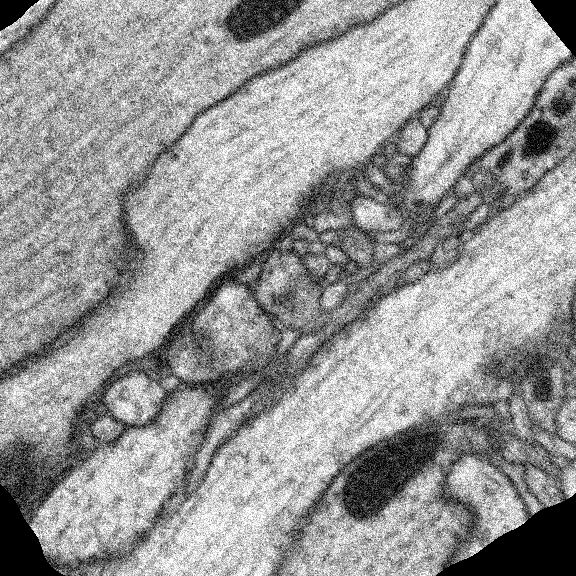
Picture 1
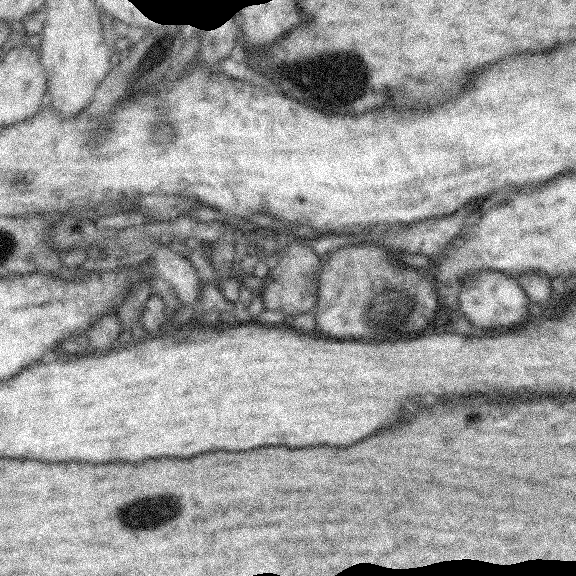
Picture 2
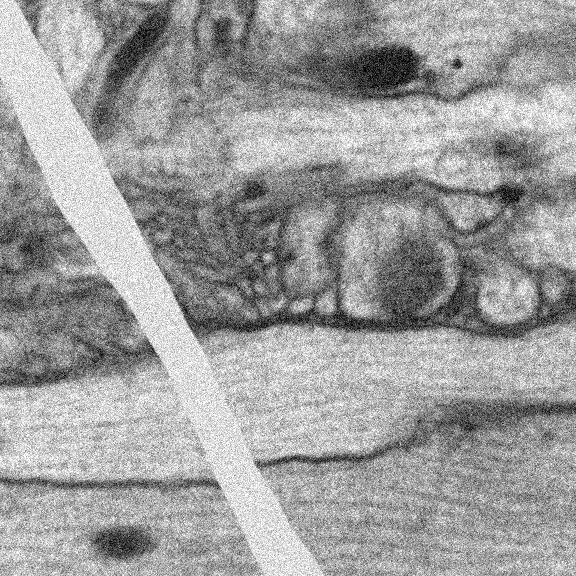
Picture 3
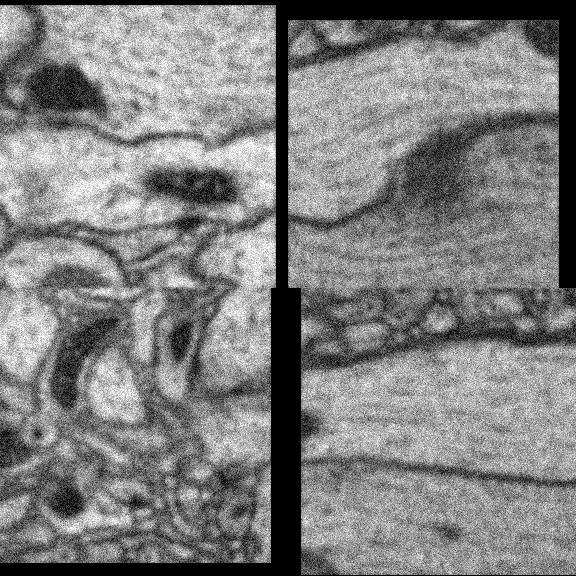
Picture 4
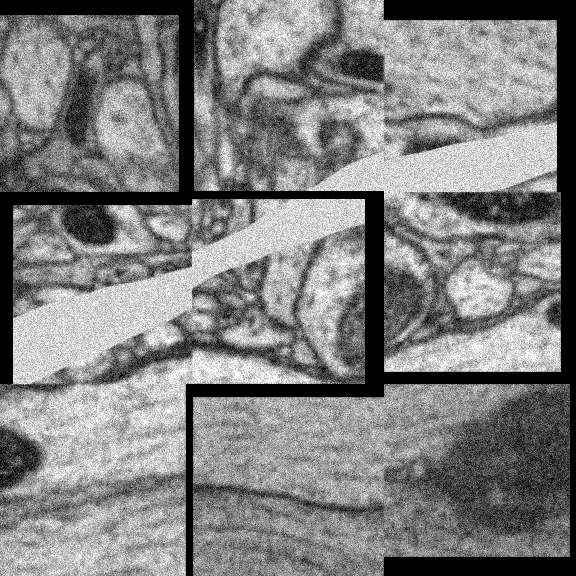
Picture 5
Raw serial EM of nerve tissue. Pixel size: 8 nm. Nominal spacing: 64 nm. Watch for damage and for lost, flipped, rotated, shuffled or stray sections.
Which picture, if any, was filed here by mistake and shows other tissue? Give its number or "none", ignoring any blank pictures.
none

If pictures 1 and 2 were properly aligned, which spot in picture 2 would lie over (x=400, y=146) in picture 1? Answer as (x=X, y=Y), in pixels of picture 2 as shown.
(x=122, y=336)

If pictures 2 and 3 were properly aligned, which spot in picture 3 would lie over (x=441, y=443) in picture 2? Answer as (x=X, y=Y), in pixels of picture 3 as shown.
(x=443, y=453)

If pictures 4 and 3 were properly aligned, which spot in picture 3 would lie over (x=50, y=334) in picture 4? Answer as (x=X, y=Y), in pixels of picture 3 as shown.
(x=95, y=58)

